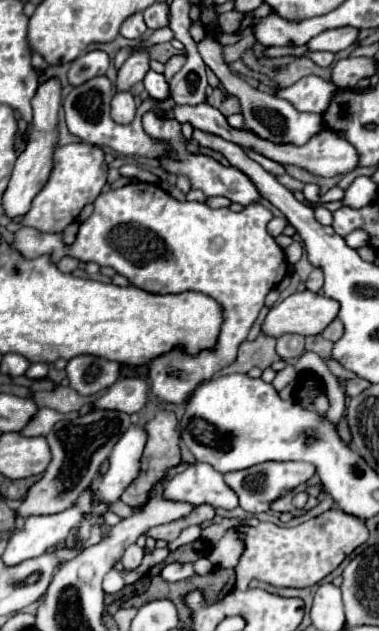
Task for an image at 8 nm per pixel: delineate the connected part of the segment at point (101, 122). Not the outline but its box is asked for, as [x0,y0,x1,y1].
[64,76,166,158]

